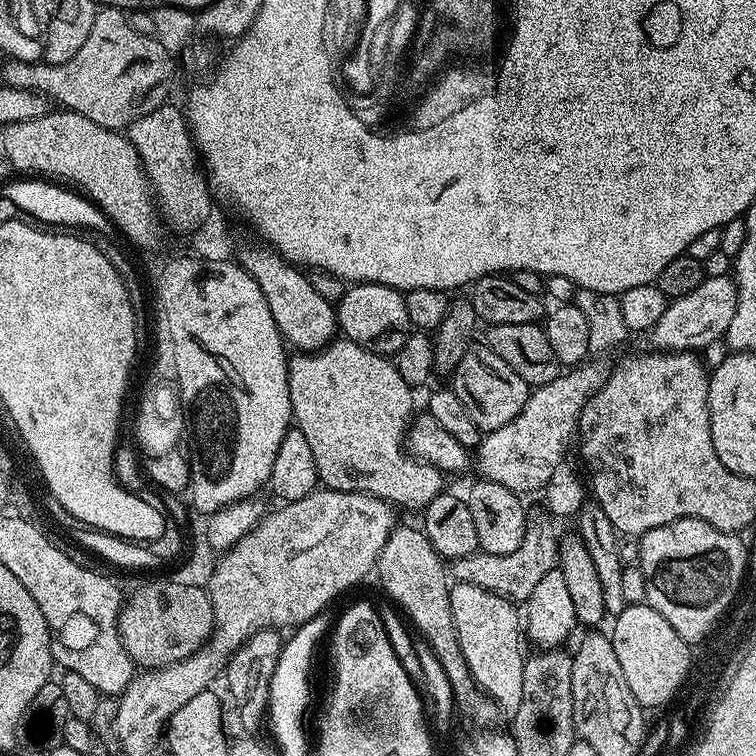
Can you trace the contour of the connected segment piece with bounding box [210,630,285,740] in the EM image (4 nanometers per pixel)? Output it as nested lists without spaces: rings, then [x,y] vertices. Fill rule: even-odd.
[[[276,630],[255,632],[224,665],[224,671],[212,681],[210,688],[220,699],[224,718],[224,731],[232,740],[251,740],[259,737],[266,724],[268,711],[268,687],[271,675],[278,664],[280,651],[285,641]]]

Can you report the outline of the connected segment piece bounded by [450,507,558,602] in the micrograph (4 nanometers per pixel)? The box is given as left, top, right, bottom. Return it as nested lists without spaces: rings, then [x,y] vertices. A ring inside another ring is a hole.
[[[529,507],[527,509],[524,517],[522,542],[514,551],[510,554],[486,554],[479,550],[471,552],[469,556],[463,556],[462,558],[451,561],[451,579],[458,584],[482,586],[486,590],[496,592],[500,596],[504,596],[507,600],[513,602],[527,602],[530,594],[534,592],[534,586],[538,586],[538,581],[545,574],[550,574],[550,570],[557,567],[558,564],[558,531],[556,532],[555,526],[552,525],[554,523],[553,517],[543,507],[540,508]]]

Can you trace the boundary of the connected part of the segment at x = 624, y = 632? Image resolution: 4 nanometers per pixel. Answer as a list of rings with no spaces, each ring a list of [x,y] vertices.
[[[630,604],[614,618],[616,624],[610,631],[610,639],[614,646],[614,654],[618,658],[618,666],[622,666],[622,674],[626,674],[626,686],[630,686],[630,694],[634,694],[637,704],[643,706],[650,702],[670,702],[674,698],[676,684],[680,684],[680,676],[684,671],[693,668],[689,659],[686,642],[678,638],[678,630],[647,604]]]

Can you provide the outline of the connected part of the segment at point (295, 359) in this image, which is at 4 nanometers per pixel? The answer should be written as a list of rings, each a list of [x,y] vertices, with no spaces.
[[[336,338],[316,352],[293,355],[288,361],[288,381],[294,426],[302,430],[314,453],[314,466],[320,475],[319,483],[325,489],[333,492],[364,492],[368,496],[385,500],[397,509],[416,510],[422,510],[445,491],[445,473],[432,464],[425,464],[407,455],[402,447],[414,415],[414,392],[406,382],[402,382],[402,374],[398,374],[395,363],[389,357],[379,356],[350,339]]]

